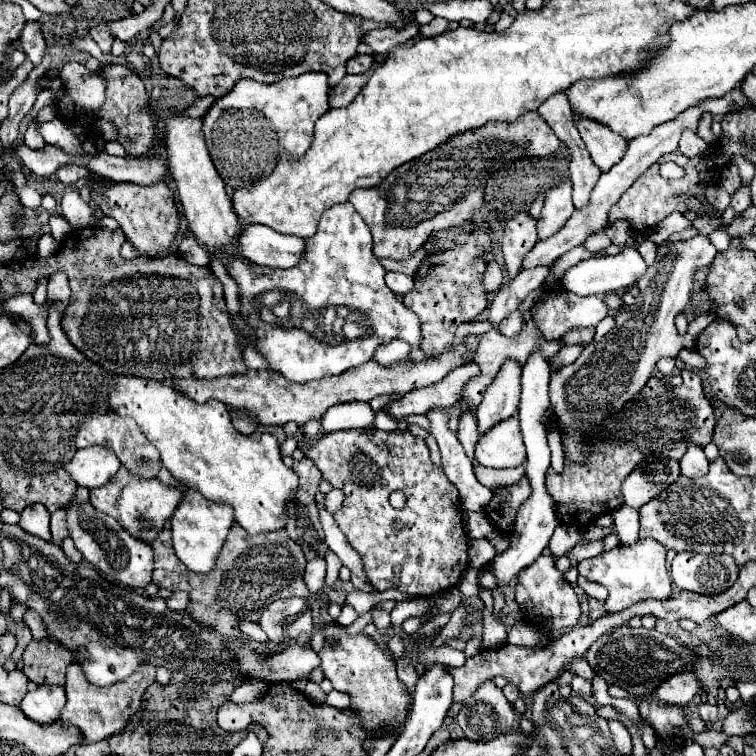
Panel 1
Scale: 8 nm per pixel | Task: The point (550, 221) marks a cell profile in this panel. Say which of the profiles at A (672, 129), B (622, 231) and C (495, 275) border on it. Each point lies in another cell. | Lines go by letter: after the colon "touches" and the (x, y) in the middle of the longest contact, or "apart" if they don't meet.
A: touches (560, 228)
B: apart
C: apart

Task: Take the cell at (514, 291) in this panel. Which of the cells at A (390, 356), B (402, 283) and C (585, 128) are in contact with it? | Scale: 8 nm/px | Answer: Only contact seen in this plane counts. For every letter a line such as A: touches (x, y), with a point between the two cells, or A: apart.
A: apart
B: apart
C: apart

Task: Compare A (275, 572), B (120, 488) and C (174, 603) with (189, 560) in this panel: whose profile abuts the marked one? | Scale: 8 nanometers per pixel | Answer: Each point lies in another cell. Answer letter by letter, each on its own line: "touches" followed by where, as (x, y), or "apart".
A: touches (184, 563)
B: touches (177, 505)
C: apart

